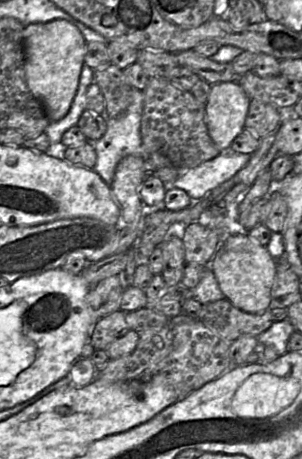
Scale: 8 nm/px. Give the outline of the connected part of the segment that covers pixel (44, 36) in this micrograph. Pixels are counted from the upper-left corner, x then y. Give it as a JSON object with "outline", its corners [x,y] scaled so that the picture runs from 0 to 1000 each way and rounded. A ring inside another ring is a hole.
{"outline":[[[215,41],[103,50],[79,63],[83,163],[93,192],[129,218],[169,264],[222,251],[255,200],[288,92],[265,65]]]}

